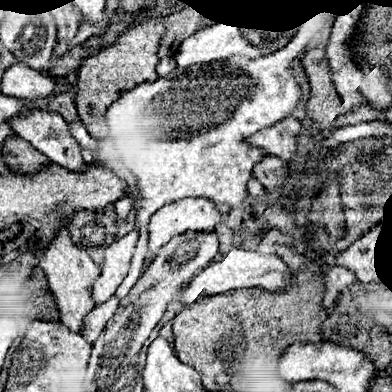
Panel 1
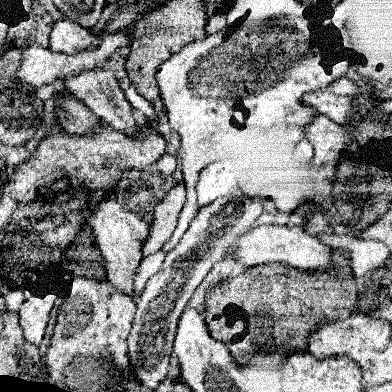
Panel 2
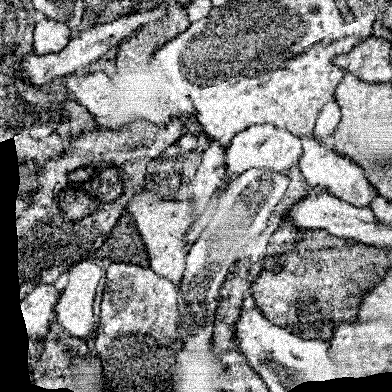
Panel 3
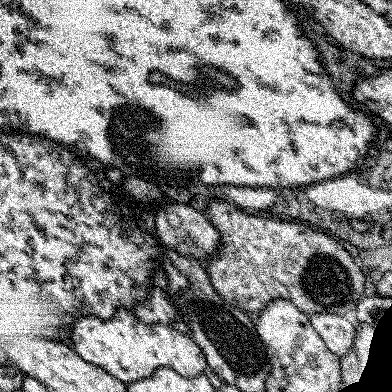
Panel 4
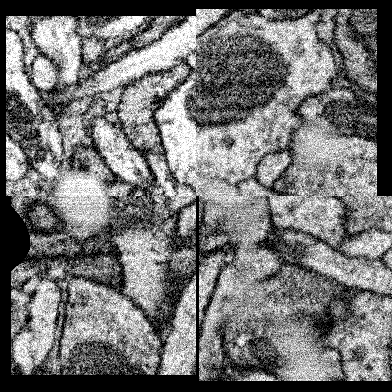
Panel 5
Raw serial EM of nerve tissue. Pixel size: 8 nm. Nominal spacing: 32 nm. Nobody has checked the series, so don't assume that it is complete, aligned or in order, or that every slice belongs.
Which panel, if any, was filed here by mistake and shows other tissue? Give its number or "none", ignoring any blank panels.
4

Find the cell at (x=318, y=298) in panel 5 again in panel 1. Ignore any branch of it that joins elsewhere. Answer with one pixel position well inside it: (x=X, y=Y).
(x=235, y=338)

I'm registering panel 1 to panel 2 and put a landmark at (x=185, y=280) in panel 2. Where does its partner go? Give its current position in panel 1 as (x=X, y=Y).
(x=140, y=322)

